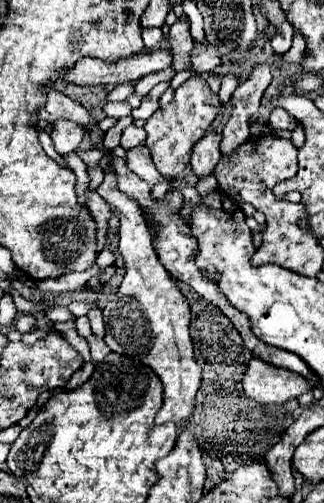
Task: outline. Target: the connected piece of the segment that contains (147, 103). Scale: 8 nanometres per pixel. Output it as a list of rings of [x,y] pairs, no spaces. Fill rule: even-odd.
[[[161,82],[156,85],[142,100],[140,107],[132,110],[131,116],[138,120],[147,120],[159,108],[159,98],[170,86],[169,82]]]

